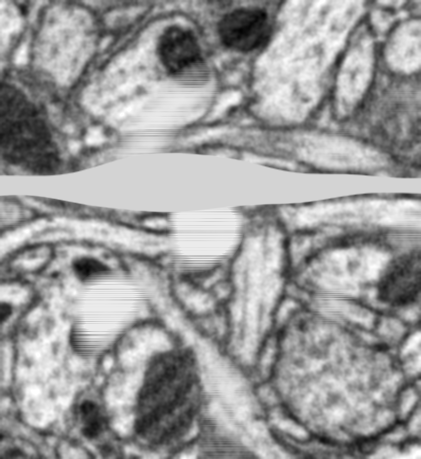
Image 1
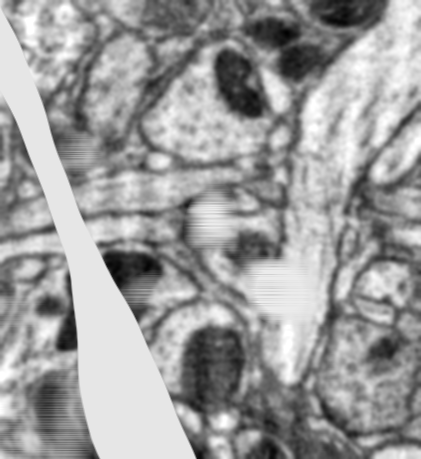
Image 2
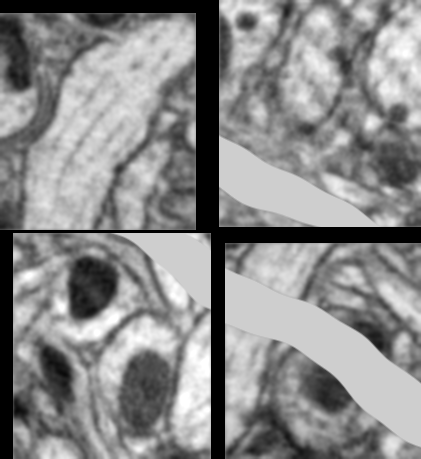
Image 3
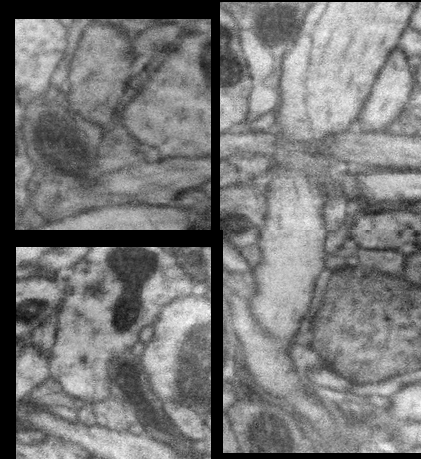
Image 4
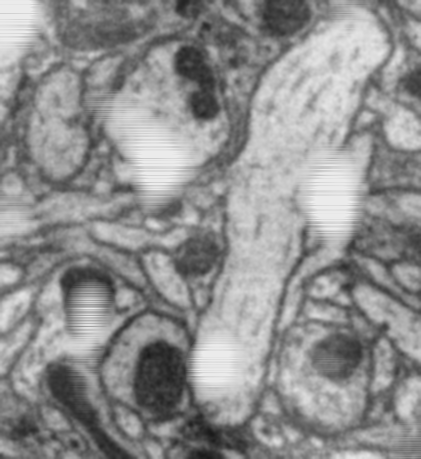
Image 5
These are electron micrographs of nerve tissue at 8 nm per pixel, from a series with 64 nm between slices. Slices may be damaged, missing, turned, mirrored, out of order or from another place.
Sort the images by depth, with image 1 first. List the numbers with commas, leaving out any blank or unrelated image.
1, 4, 2, 5, 3

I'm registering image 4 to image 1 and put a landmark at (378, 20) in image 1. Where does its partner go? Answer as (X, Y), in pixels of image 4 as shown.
(414, 43)

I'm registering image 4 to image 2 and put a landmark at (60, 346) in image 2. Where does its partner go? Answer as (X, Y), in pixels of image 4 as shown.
(117, 321)

